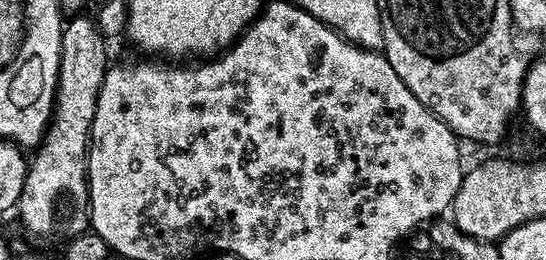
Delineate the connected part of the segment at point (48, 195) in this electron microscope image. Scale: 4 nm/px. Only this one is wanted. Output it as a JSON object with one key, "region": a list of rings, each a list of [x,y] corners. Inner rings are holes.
{"region":[[[72,16],[67,19],[64,35],[60,41],[60,71],[56,77],[56,100],[52,107],[52,117],[48,123],[47,130],[44,131],[44,136],[40,140],[39,146],[35,147],[33,156],[27,163],[28,171],[26,172],[26,180],[24,181],[24,191],[18,203],[18,211],[20,210],[20,222],[33,234],[36,238],[41,238],[44,242],[60,242],[59,244],[67,243],[69,240],[77,238],[79,234],[85,233],[89,229],[90,223],[88,221],[88,140],[92,132],[92,125],[94,124],[94,112],[98,104],[98,92],[102,88],[102,80],[104,73],[107,72],[110,59],[108,59],[108,50],[106,47],[106,40],[96,29],[96,19],[92,16]]]}

